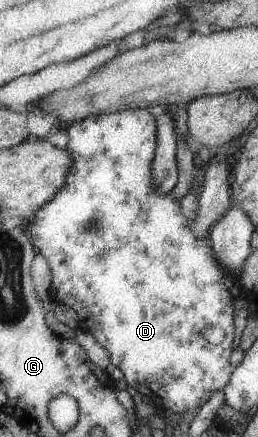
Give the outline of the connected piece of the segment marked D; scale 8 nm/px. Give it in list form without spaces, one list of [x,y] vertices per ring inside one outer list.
[[[126,109],[115,113],[91,114],[65,124],[68,141],[65,150],[70,154],[71,170],[61,188],[54,192],[51,198],[42,204],[30,217],[27,232],[31,235],[32,243],[38,248],[39,254],[45,258],[50,270],[50,285],[48,288],[55,300],[66,304],[78,316],[79,327],[88,330],[90,335],[109,353],[110,363],[119,368],[129,387],[153,391],[155,407],[171,412],[188,413],[199,410],[203,402],[217,390],[222,390],[230,380],[231,364],[229,354],[233,346],[233,302],[237,294],[241,293],[238,282],[217,267],[213,256],[213,249],[209,245],[208,235],[198,235],[191,228],[191,221],[181,212],[178,198],[169,191],[162,193],[153,186],[152,164],[155,152],[155,120],[147,110]]]

